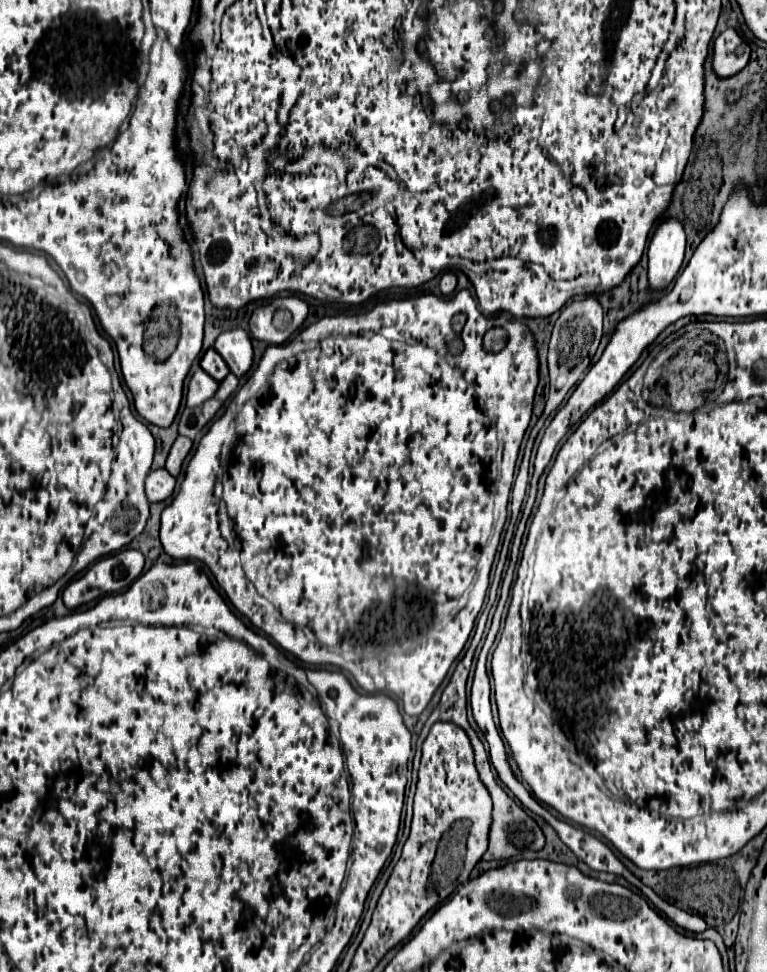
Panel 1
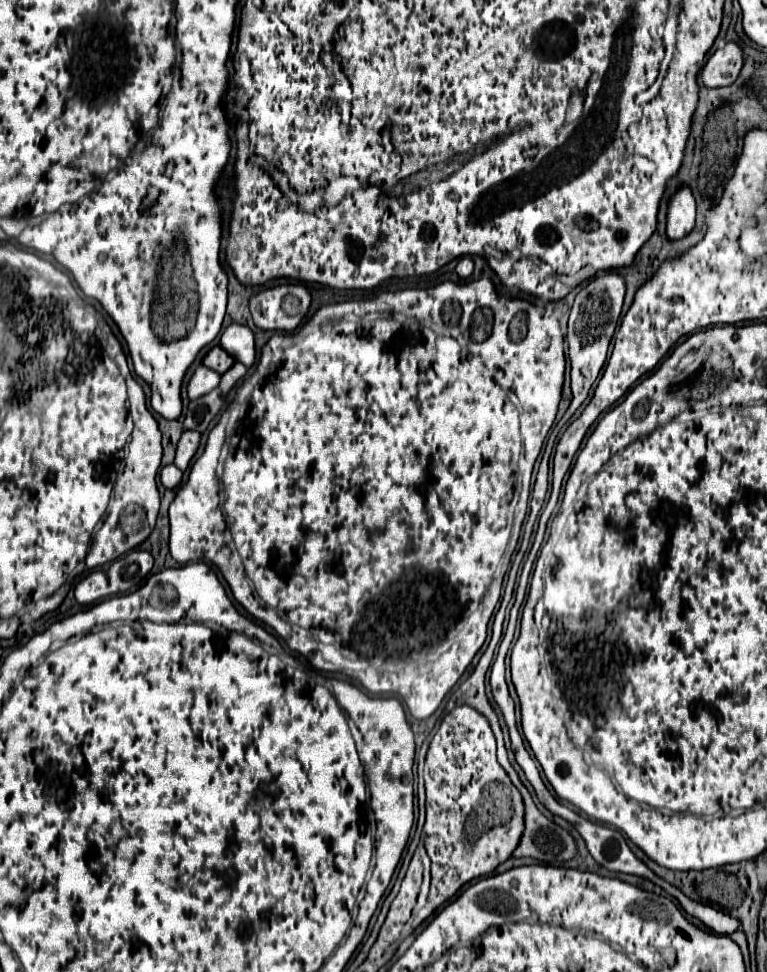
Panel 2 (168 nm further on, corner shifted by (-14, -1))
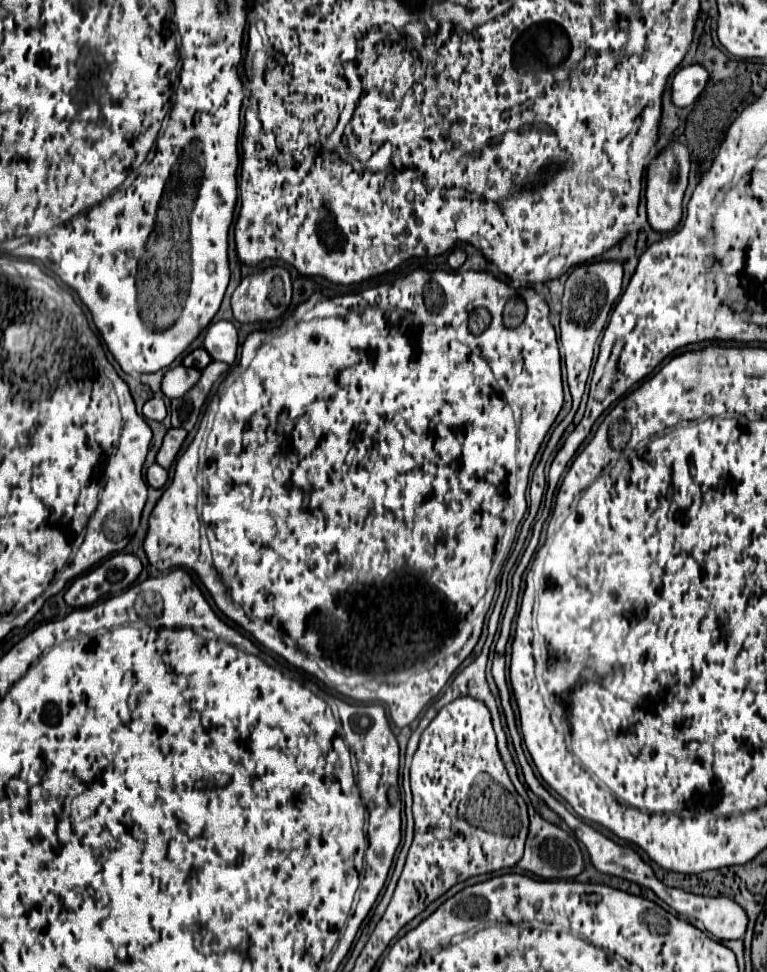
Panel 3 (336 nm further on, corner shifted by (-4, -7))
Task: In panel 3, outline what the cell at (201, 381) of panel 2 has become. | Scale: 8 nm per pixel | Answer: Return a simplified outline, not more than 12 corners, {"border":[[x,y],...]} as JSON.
{"border":[[172,367],[162,379],[168,399],[182,397],[196,385],[200,371]]}

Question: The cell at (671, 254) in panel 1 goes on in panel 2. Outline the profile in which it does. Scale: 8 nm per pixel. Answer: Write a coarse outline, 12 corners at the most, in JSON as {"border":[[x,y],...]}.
{"border":[[688,187],[670,201],[666,235],[670,241],[694,229],[696,203]]}

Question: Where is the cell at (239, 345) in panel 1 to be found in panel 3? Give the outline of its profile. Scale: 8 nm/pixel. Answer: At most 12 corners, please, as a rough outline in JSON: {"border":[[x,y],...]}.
{"border":[[230,321],[206,329],[204,349],[228,365],[236,359],[238,333]]}

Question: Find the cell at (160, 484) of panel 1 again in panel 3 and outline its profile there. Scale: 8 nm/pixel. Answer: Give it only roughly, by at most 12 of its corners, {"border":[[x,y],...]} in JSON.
{"border":[[158,463],[148,467],[146,481],[154,489],[164,487],[168,471]]}

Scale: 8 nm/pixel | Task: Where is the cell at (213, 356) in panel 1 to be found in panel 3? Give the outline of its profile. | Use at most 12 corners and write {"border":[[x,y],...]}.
{"border":[[194,349],[182,359],[184,367],[202,371],[212,359],[206,349]]}

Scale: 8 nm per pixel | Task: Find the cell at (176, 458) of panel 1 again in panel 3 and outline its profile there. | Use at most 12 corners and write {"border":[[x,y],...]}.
{"border":[[168,429],[156,463],[170,469],[186,439],[184,429]]}

